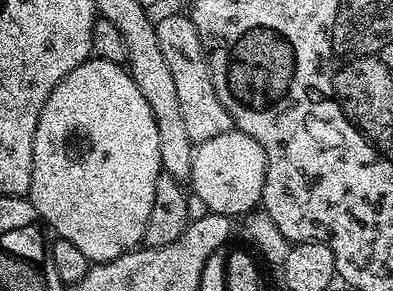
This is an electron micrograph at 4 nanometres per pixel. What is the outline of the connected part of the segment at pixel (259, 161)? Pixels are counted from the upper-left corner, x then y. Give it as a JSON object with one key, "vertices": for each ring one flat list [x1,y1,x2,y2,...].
{"vertices":[[233,131,206,139,206,143,195,146,190,189,206,203,209,213,239,219,251,214,260,205,265,175,266,155,263,147,250,135]]}

